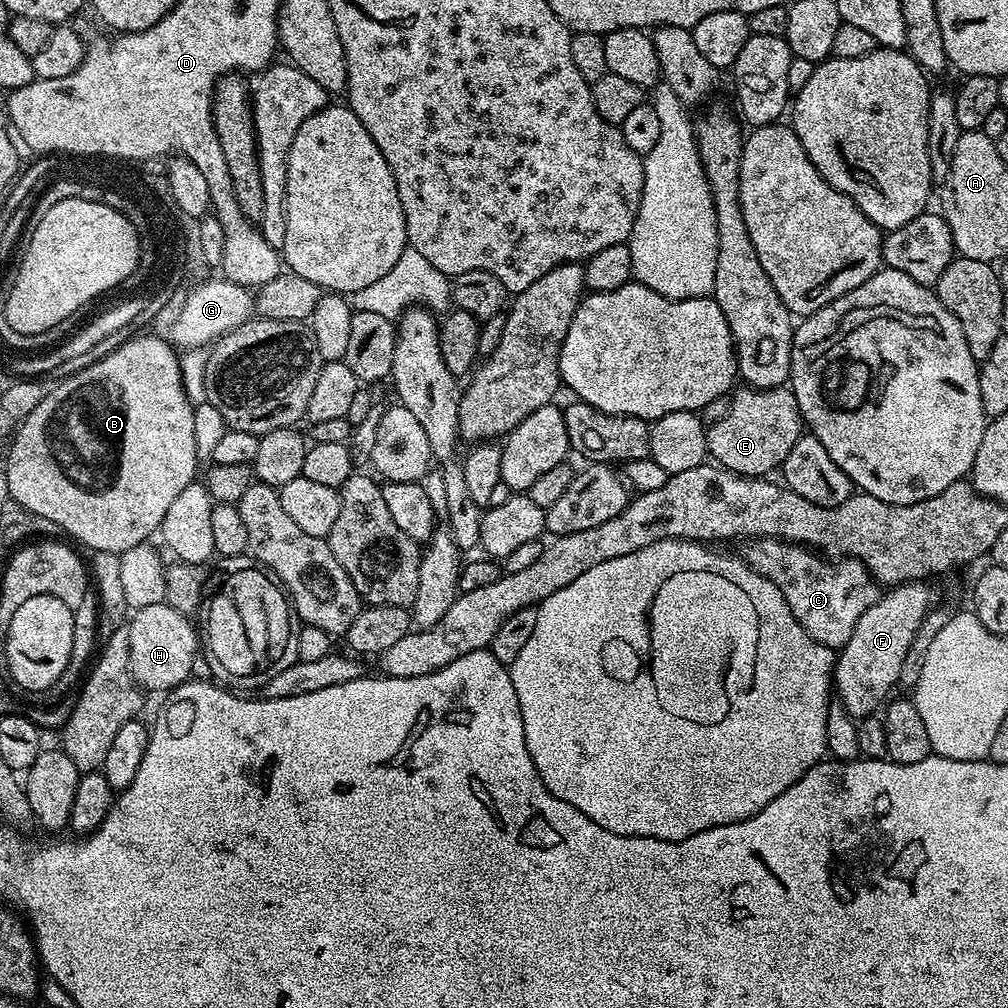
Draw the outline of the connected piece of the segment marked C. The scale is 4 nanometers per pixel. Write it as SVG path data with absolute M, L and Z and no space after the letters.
M773 536L748 538L743 541L742 559L762 578L774 582L782 590L782 598L790 606L794 618L822 646L833 650L844 647L844 643L854 634L854 625L874 602L882 595L881 585L875 583L867 568L858 560L844 558L839 561L840 572L833 561L821 558L813 549L792 544L789 540L779 540Z

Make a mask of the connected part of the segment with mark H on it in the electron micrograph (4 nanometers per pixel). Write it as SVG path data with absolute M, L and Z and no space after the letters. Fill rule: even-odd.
M165 602L138 608L131 613L127 625L129 662L132 677L141 689L168 694L193 675L192 667L196 664L196 632L190 621L192 620L187 615L172 609Z

